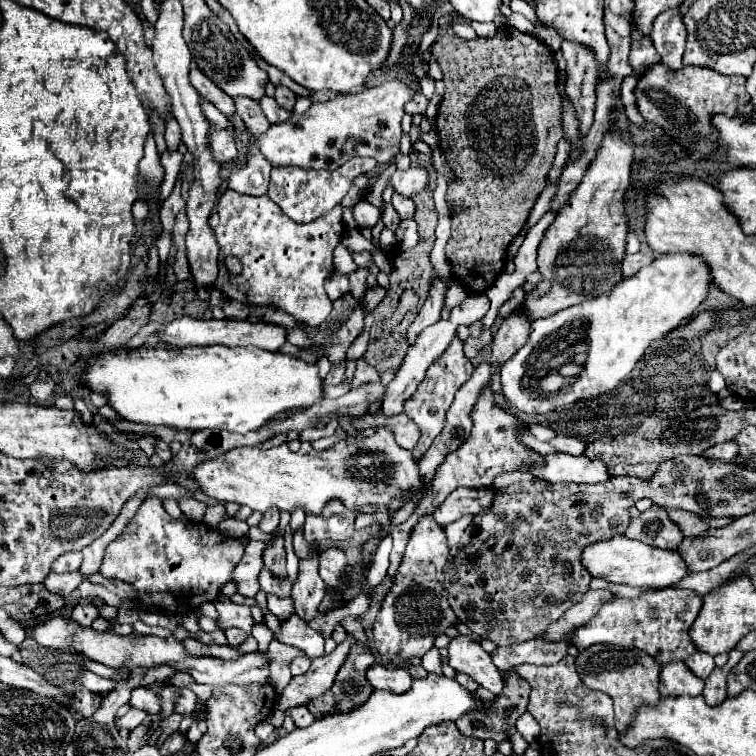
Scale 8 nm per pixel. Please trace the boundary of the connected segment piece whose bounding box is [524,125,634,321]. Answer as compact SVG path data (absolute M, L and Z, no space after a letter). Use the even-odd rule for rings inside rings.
M612 125L596 149L596 157L586 169L574 197L570 197L570 205L564 205L558 211L556 221L548 227L538 247L538 271L544 279L524 301L524 309L532 321L554 315L584 299L608 293L624 279L620 271L628 235L624 195L630 185L632 161L632 143L628 143L624 133Z

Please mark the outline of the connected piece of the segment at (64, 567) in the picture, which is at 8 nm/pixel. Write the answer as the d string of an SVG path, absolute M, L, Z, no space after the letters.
M70 551L70 553L64 553L62 557L58 557L58 559L52 563L52 571L54 571L54 573L78 571L78 569L80 569L80 563L82 563L82 553L80 553L80 551Z

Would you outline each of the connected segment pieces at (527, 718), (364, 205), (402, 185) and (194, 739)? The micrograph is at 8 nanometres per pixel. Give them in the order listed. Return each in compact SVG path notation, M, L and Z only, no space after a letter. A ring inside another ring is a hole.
M525 712L517 720L516 729L526 741L533 741L540 734L540 726L538 725L538 722L528 712Z
M362 199L358 201L358 205L354 205L354 219L360 227L374 227L380 219L380 209L374 207L370 201Z
M410 167L408 171L396 171L390 177L390 185L394 187L394 191L406 197L414 197L428 185L428 171L424 167Z
M194 721L192 727L188 729L186 737L188 737L190 743L198 743L198 739L200 739L204 733L206 733L206 721Z

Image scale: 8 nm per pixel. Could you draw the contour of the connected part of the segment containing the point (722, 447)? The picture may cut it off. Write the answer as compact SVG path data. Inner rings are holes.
M732 439L732 441L726 441L726 443L714 445L712 449L706 449L704 455L714 457L714 459L724 459L724 461L734 461L738 457L738 443Z

